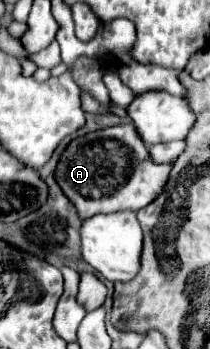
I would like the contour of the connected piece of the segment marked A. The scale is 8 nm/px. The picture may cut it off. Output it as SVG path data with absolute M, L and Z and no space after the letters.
M114 125L76 137L60 155L54 179L62 193L72 201L78 217L88 219L98 213L138 211L152 203L168 179L170 165L156 165L148 157L148 149L138 141L134 125Z

